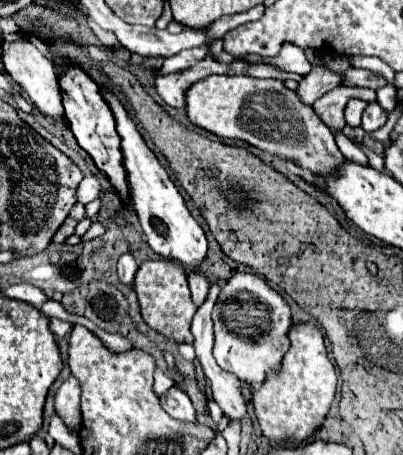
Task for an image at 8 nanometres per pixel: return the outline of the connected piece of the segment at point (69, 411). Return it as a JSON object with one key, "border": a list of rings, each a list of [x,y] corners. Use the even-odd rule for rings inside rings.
{"border":[[[74,376],[66,378],[64,384],[58,388],[56,392],[56,412],[60,414],[60,418],[64,420],[64,424],[68,426],[70,432],[78,430],[78,426],[82,424],[82,416],[80,416],[80,386],[78,380]]]}

